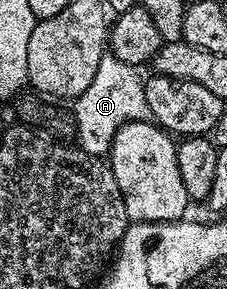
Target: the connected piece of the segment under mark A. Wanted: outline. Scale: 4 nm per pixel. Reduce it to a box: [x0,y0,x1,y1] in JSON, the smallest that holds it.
[72,50,151,157]

